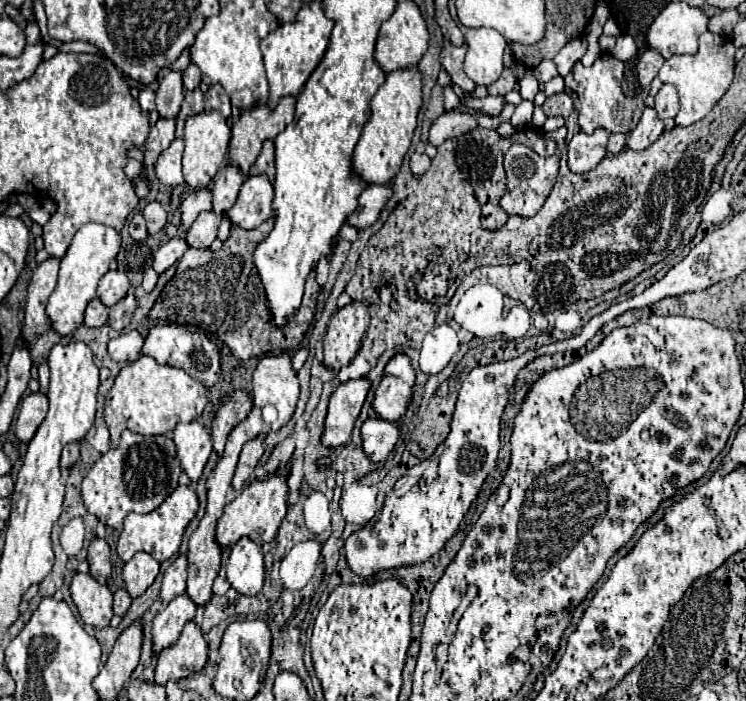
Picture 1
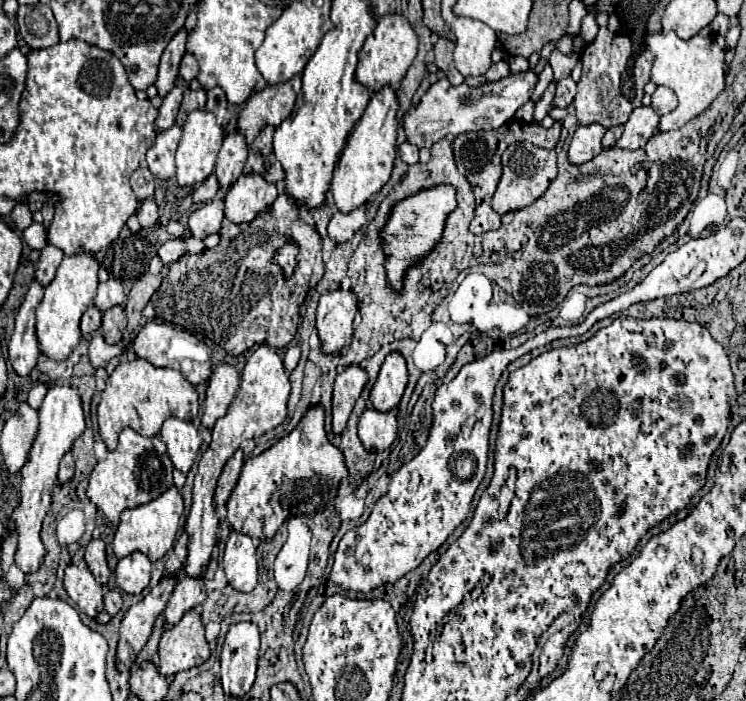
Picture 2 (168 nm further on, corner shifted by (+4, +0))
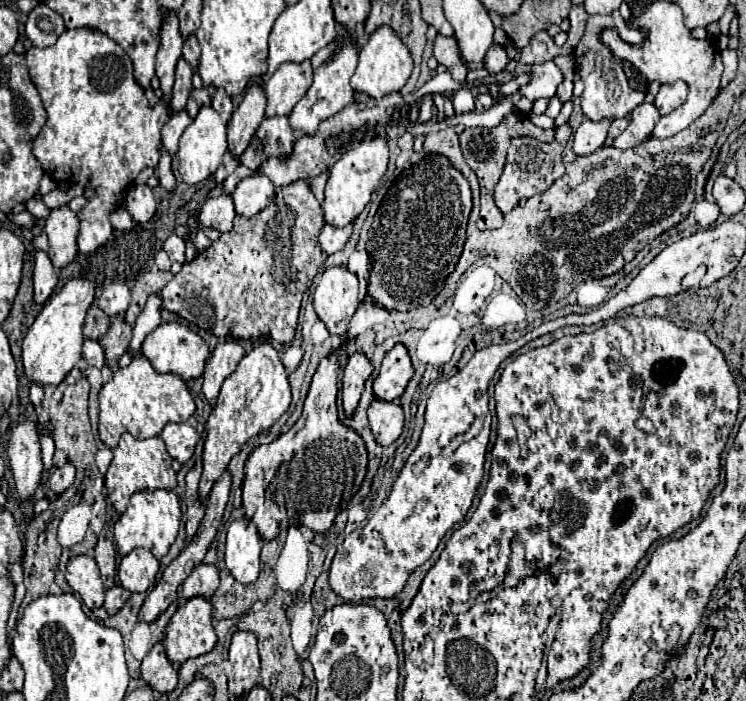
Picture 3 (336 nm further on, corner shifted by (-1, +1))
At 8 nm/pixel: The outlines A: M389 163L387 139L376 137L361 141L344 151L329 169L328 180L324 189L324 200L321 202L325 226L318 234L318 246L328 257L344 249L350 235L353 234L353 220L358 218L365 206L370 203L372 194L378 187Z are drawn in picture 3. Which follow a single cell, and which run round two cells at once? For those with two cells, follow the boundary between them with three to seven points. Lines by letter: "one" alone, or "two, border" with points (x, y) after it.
A: two, border (351, 223), (347, 223), (342, 227), (336, 227), (329, 223), (325, 224)

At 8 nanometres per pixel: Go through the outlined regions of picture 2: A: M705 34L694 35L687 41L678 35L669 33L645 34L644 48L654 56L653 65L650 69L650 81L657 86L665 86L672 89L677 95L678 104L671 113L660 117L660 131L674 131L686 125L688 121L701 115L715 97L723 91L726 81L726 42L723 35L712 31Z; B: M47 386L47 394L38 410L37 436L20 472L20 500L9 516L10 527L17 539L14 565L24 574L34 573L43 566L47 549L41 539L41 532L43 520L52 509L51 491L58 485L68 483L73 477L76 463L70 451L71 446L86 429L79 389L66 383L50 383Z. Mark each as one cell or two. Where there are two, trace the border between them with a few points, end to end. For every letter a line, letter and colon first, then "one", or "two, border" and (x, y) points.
A: one
B: two, border (69, 451), (60, 459), (57, 469), (58, 484)

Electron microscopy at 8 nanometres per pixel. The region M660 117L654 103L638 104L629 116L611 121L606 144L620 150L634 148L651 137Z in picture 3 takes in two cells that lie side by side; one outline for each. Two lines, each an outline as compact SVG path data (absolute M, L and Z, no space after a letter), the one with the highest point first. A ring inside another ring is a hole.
M643 103L638 104L628 117L629 123L626 130L610 143L613 148L629 150L647 140L651 137L661 115L654 103Z
M628 116L625 118L615 118L615 120L611 121L611 125L609 127L607 134L606 144L612 143L616 137L620 136L620 134L622 134L622 132L626 130L628 123L629 123Z

